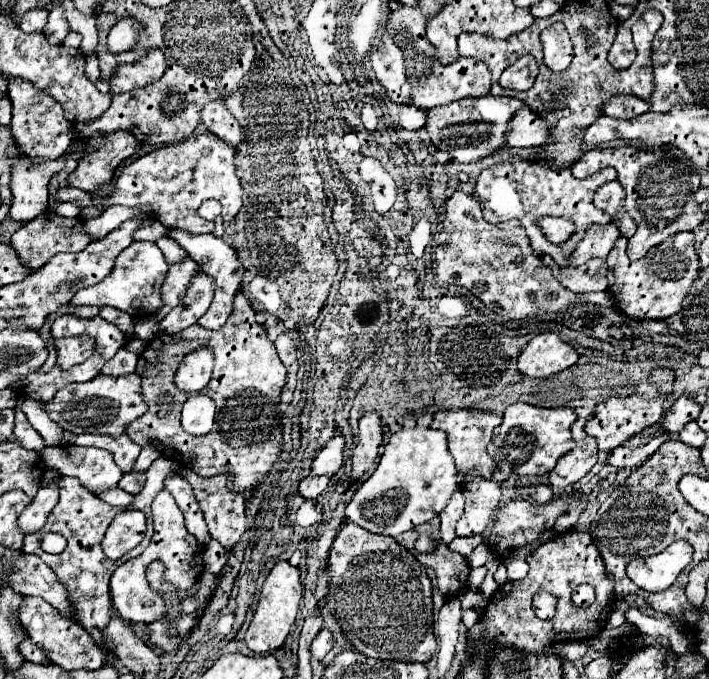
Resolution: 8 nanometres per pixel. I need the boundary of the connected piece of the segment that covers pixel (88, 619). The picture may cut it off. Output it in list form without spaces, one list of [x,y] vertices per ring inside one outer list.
[[[159,457],[149,467],[149,481],[145,483],[141,493],[137,495],[137,509],[141,509],[147,515],[147,530],[143,541],[135,550],[136,553],[127,553],[121,559],[117,560],[105,557],[105,553],[101,549],[103,535],[105,535],[109,523],[113,521],[113,517],[119,511],[123,511],[123,509],[121,507],[111,507],[111,505],[103,503],[99,497],[95,497],[93,493],[89,493],[87,489],[83,489],[83,485],[75,477],[61,477],[59,479],[59,501],[51,509],[51,513],[47,517],[47,525],[43,525],[43,529],[41,529],[43,533],[47,533],[47,531],[59,531],[69,541],[67,549],[63,553],[59,553],[59,555],[49,555],[49,553],[43,553],[41,547],[39,547],[39,537],[41,535],[37,535],[37,533],[25,535],[23,553],[33,553],[33,555],[41,557],[55,571],[55,575],[59,577],[59,581],[69,591],[69,599],[73,603],[77,621],[93,637],[95,643],[109,643],[107,637],[103,635],[103,629],[109,625],[109,621],[113,617],[113,605],[111,605],[111,597],[109,597],[109,579],[111,579],[111,575],[113,575],[113,571],[117,567],[125,561],[140,555],[151,542],[154,533],[151,505],[157,493],[159,493],[159,489],[163,487],[165,477],[169,475],[169,467],[171,467],[171,459]]]

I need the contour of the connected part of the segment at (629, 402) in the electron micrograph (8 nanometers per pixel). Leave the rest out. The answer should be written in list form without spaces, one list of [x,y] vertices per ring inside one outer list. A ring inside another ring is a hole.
[[[651,379],[649,381],[643,381],[643,383],[637,385],[637,389],[635,389],[633,395],[629,395],[629,397],[611,397],[605,403],[597,405],[597,411],[587,421],[585,431],[597,439],[601,451],[607,451],[609,453],[615,447],[623,445],[627,439],[631,439],[633,435],[637,435],[643,429],[659,423],[661,417],[663,417],[663,401],[665,401],[665,397],[671,391],[673,391],[673,385],[667,385],[667,387],[663,387],[663,389],[657,391],[655,385],[651,383]]]

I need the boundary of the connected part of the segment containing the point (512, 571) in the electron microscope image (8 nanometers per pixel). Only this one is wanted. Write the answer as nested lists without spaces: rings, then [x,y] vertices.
[[[513,559],[513,561],[507,565],[507,575],[509,575],[511,581],[523,579],[523,577],[527,575],[527,571],[529,571],[529,565],[527,565],[525,559]]]

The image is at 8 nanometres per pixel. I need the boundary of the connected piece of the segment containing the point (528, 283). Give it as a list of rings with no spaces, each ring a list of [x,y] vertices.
[[[455,191],[445,203],[441,231],[435,235],[435,259],[435,275],[441,283],[465,287],[505,321],[527,321],[557,311],[565,313],[573,305],[613,305],[613,297],[607,291],[571,293],[565,289],[553,277],[551,269],[533,255],[519,221],[503,225],[487,223],[477,199],[463,191]]]

